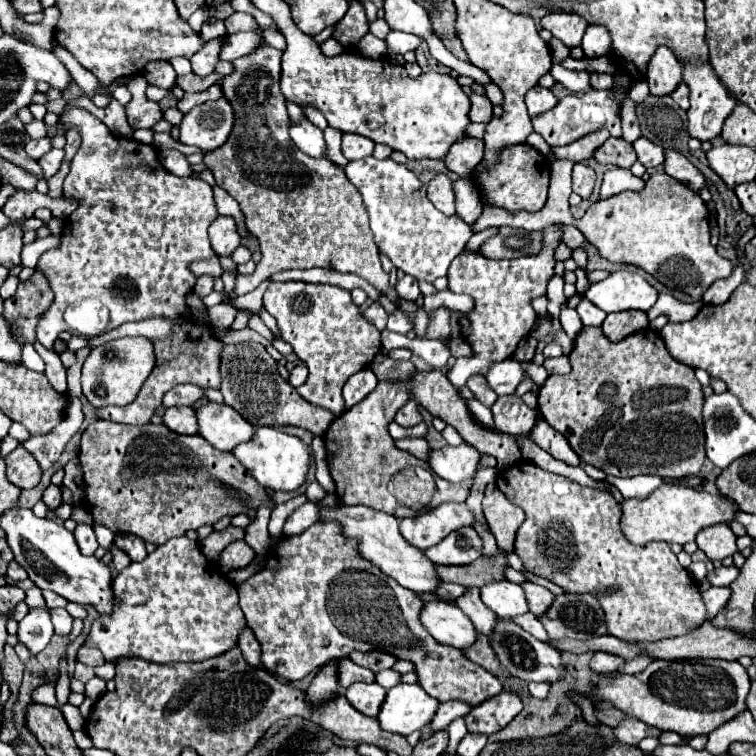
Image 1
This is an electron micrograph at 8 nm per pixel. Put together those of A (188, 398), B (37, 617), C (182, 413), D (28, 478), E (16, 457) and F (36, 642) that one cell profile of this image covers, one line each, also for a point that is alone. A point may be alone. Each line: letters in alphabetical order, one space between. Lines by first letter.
A
B F
C
D E

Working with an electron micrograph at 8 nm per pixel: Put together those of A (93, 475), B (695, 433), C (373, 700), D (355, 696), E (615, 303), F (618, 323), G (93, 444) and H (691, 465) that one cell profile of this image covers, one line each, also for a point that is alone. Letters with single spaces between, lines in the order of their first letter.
A G
B H
C D
E
F

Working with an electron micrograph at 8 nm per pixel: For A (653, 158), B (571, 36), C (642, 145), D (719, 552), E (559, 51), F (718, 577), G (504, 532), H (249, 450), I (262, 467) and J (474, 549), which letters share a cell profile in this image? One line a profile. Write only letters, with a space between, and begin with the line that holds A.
A C
B
D
E
F
G
H I
J

